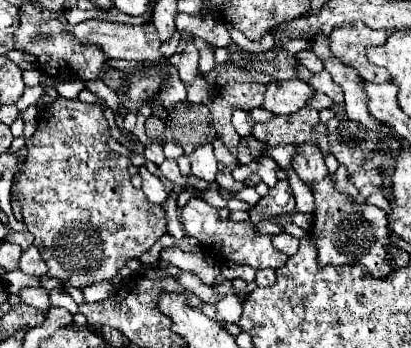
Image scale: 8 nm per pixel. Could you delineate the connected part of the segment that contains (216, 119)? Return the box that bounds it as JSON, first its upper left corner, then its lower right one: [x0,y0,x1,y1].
[209,83,265,155]

